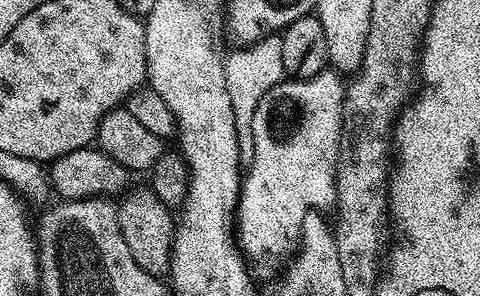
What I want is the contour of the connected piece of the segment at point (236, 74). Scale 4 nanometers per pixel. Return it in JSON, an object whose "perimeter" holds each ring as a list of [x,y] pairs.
{"perimeter":[[[267,35],[260,41],[248,43],[235,48],[231,54],[227,54],[223,61],[223,75],[225,76],[225,88],[231,106],[233,106],[234,127],[237,130],[239,163],[248,166],[253,158],[253,115],[261,96],[269,88],[273,88],[284,79],[284,64],[281,57],[281,40],[279,35]]]}

